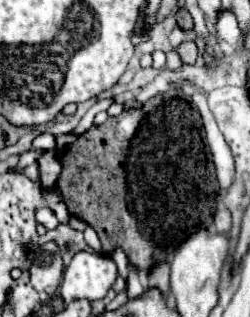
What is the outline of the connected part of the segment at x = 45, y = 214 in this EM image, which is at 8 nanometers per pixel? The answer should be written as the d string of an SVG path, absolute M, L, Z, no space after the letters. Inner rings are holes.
M42 207L42 209L36 211L36 221L42 223L46 229L54 229L54 227L58 225L58 219L56 219L54 213L52 213L50 209L46 209L46 207Z

